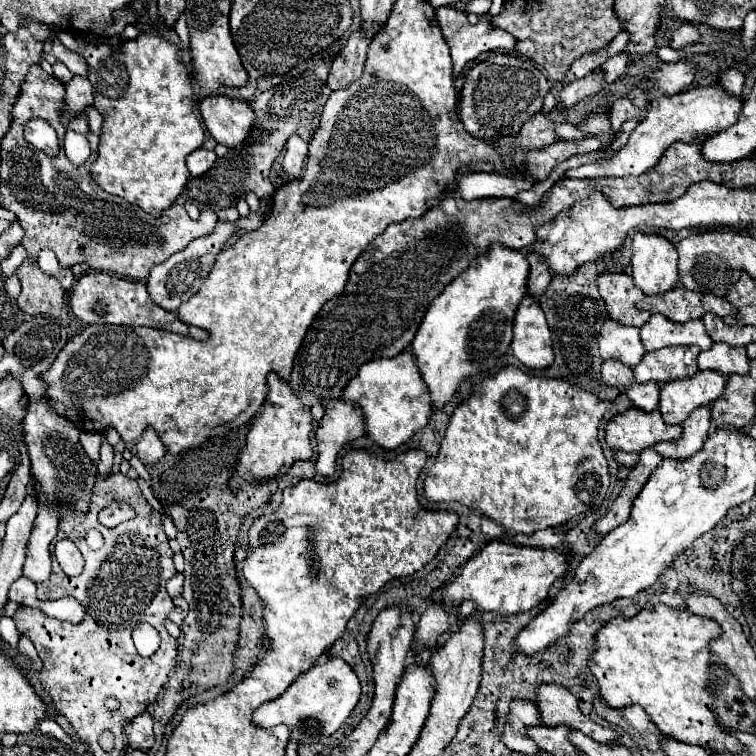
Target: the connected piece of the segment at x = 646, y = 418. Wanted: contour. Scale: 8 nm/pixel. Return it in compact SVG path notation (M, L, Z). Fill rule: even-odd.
M629 408L627 412L617 414L605 428L605 440L613 448L615 460L629 468L633 468L637 464L641 450L655 446L661 440L677 440L681 434L683 434L683 428L679 424L669 426L657 408L651 412L639 412L639 408Z

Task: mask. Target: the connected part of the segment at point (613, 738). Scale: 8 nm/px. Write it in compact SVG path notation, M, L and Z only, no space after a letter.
M541 684L537 688L537 700L535 700L541 720L545 726L557 726L565 724L569 728L581 730L589 738L603 742L603 744L617 744L619 734L613 728L605 728L601 724L595 724L587 716L581 714L577 708L577 700L571 692L567 692L561 686L555 684Z

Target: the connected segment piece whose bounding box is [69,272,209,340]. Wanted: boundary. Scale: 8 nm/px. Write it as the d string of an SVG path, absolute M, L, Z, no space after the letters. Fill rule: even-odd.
M85 274L77 280L69 294L69 306L77 320L83 324L119 324L119 326L151 326L159 330L169 330L193 340L207 340L207 332L195 326L183 324L175 312L167 312L159 308L151 298L147 288L141 282L121 280L109 274Z

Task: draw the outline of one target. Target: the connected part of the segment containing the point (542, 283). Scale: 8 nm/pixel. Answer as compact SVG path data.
M527 252L527 260L531 264L531 272L529 272L529 294L531 296L541 296L549 282L551 282L551 272L547 268L547 264L543 264L543 260L539 260L539 256L535 256L535 252Z

